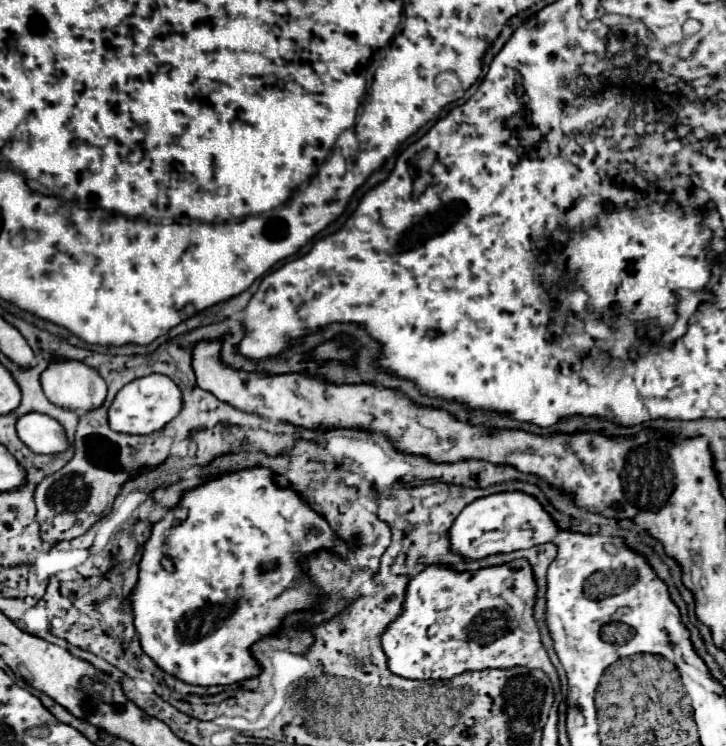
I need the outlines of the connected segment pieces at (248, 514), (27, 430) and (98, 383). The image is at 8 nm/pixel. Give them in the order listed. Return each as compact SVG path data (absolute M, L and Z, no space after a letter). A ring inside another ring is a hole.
M254 466L254 468L240 468L234 472L226 472L218 478L212 478L192 490L186 490L180 498L180 502L166 512L166 516L158 522L152 524L148 542L144 544L144 552L140 558L140 566L138 566L138 582L132 588L128 602L130 608L134 612L134 628L138 632L140 638L140 646L142 650L168 674L180 678L186 684L194 684L194 686L228 686L228 684L236 684L248 678L254 678L256 674L262 672L262 666L258 664L258 660L252 656L250 648L254 642L266 638L266 636L274 636L280 632L282 622L288 614L292 612L316 612L320 608L322 602L322 594L318 590L318 586L314 584L314 580L304 572L304 568L300 566L306 558L318 554L320 550L332 552L338 558L346 558L346 554L350 550L354 550L354 544L350 544L348 540L344 540L342 536L338 536L332 526L328 524L328 520L324 518L324 514L320 514L318 510L314 510L300 492L296 492L292 486L280 486L274 480L274 472L264 468L264 466Z
M24 414L16 422L20 440L36 454L58 454L66 450L64 428L48 414Z
M52 358L46 370L40 374L42 390L50 402L60 408L70 408L76 412L86 412L98 408L106 398L106 382L104 378L84 362L68 360L68 358Z

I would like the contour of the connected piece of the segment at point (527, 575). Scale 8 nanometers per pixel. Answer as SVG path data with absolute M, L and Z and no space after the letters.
M526 558L486 566L480 570L458 572L448 564L432 564L414 576L408 584L404 612L396 618L382 636L382 648L388 656L388 668L404 678L450 678L466 670L484 668L540 668L548 676L558 676L550 656L540 640L540 628L534 618L538 584L532 566Z

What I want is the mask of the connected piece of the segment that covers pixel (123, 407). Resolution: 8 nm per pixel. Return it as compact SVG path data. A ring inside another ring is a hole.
M150 374L148 378L132 380L126 384L114 398L108 408L108 424L114 432L124 434L152 434L160 430L166 422L170 422L182 406L182 394L178 386L162 374Z

